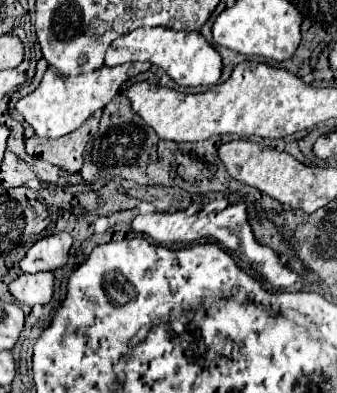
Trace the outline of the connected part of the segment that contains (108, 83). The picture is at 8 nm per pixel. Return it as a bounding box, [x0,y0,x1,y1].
[16,63,130,139]

